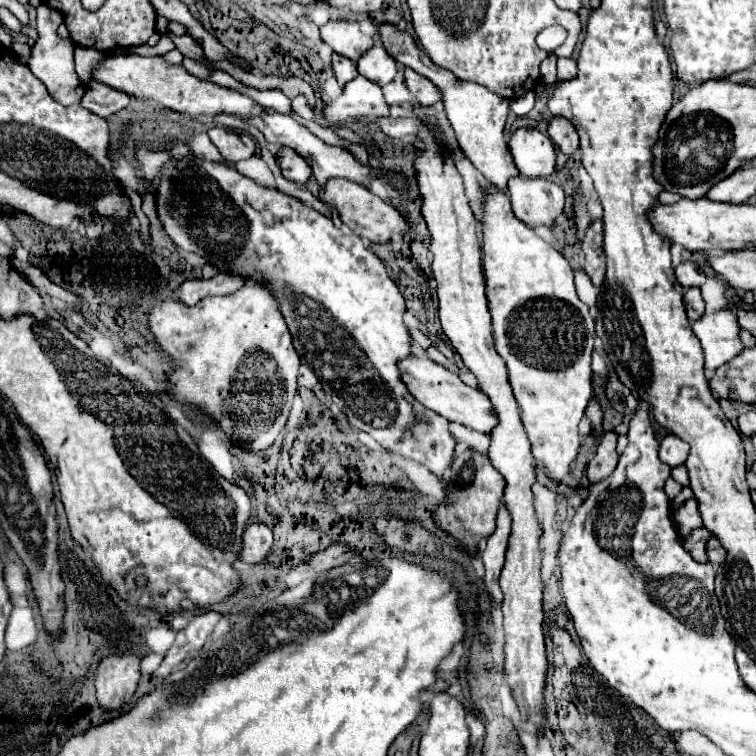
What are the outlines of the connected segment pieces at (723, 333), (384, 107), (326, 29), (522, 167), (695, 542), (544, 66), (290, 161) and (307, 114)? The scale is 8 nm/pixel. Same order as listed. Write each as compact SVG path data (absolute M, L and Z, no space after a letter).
M726 310L718 312L716 316L704 316L696 320L692 330L702 344L706 370L716 370L718 366L740 354L744 348L738 338L740 326L736 322L736 316Z
M358 76L344 86L344 94L340 98L326 104L324 114L328 124L336 126L346 120L388 116L388 104L380 86L364 76Z
M332 20L320 28L322 40L336 52L346 58L358 60L366 50L372 48L372 36L366 36L358 22Z
M518 128L508 140L512 160L526 178L546 178L554 172L554 144L536 128Z
M696 528L696 530L684 540L684 550L686 550L696 562L700 562L700 564L708 562L706 552L704 552L708 538L710 538L710 532L708 532L706 528Z
M550 54L542 64L540 64L540 78L546 86L552 86L556 82L556 56Z
M280 148L276 152L276 162L280 166L282 176L290 182L306 182L308 176L312 174L308 162L302 156L298 156L296 152L292 152L290 148Z
M298 95L291 101L292 109L303 119L312 120L314 112L309 107L308 101L304 95Z

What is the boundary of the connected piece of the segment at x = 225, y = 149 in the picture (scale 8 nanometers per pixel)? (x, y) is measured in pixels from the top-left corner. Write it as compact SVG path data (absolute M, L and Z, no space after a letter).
M210 128L208 136L212 140L212 144L220 150L220 154L224 156L226 162L236 164L240 160L246 160L254 154L254 140L250 134L246 132L234 132L228 128Z

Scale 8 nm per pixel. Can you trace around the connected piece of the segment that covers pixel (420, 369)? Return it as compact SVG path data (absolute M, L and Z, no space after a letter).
M414 354L404 358L404 360L398 360L398 368L400 368L402 382L406 384L410 394L420 404L424 404L426 408L430 408L436 414L444 416L446 420L470 426L470 428L474 428L474 430L478 430L482 434L490 434L490 430L496 426L496 414L492 412L490 400L478 388L466 386L458 378L458 374L446 370L444 366L440 366L440 364L436 364L436 362L428 360L428 358L414 356Z

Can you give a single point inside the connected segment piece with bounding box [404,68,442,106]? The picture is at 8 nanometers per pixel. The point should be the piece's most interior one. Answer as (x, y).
(426, 93)

